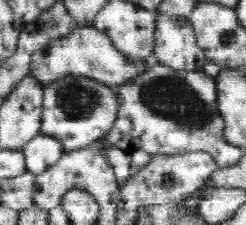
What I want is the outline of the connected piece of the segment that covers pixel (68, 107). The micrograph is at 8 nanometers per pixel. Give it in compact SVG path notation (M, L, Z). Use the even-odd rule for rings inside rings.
M67 75L44 88L43 121L41 133L58 138L64 153L90 145L95 139L106 136L117 119L120 103L114 87L99 83L88 76Z

